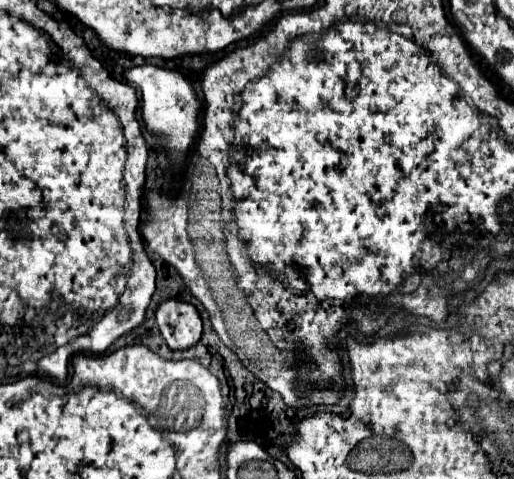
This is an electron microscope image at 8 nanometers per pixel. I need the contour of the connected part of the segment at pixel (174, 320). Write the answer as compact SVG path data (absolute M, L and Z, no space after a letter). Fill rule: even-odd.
M180 299L162 301L156 309L156 323L170 349L188 349L200 341L202 319L192 303Z

